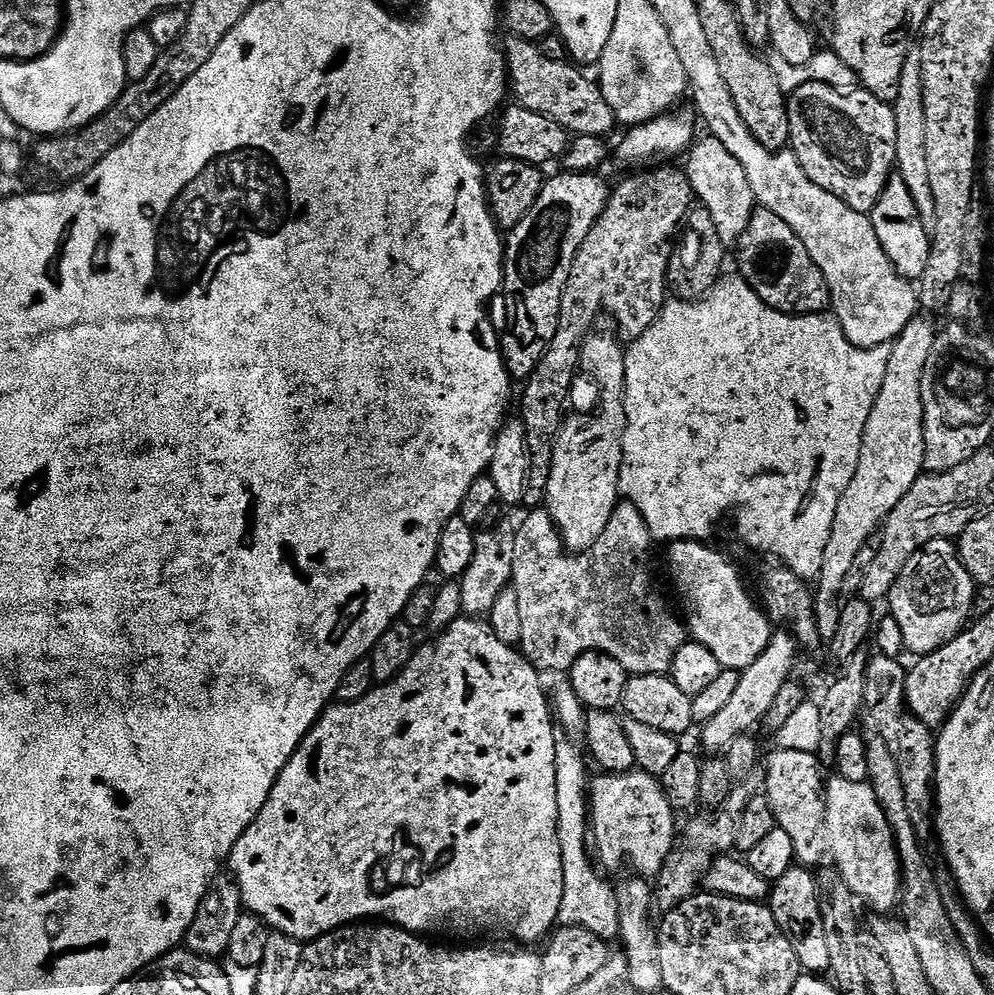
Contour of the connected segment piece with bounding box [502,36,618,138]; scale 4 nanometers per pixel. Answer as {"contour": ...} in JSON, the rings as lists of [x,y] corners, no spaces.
{"contour":[[[517,36],[509,39],[509,44],[503,45],[505,61],[508,65],[508,79],[510,81],[510,92],[514,97],[515,103],[526,110],[534,110],[534,114],[542,114],[542,118],[550,118],[553,122],[558,122],[569,134],[578,136],[599,136],[608,138],[615,128],[618,128],[618,121],[614,110],[610,110],[610,102],[602,94],[599,83],[588,76],[583,76],[572,62],[563,60],[554,62],[554,58],[546,58],[546,54],[540,49],[539,43],[523,40]]]}

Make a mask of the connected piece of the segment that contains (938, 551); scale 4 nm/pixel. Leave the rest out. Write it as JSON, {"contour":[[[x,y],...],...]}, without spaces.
{"contour":[[[951,539],[932,540],[914,553],[910,562],[906,562],[906,570],[902,570],[890,597],[890,614],[898,622],[905,649],[919,658],[951,642],[973,619],[976,591],[978,585],[960,560],[957,545]]]}

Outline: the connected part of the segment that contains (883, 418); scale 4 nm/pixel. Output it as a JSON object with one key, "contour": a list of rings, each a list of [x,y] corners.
{"contour":[[[918,314],[906,326],[906,330],[902,330],[902,334],[892,341],[892,353],[890,354],[890,362],[886,362],[886,378],[882,378],[882,390],[878,394],[878,398],[874,402],[874,410],[870,410],[870,419],[866,422],[866,430],[862,438],[862,454],[858,458],[858,470],[854,474],[854,478],[850,482],[850,486],[846,486],[846,494],[842,494],[842,502],[838,502],[838,514],[834,514],[834,526],[830,530],[830,542],[826,542],[826,554],[822,554],[822,570],[818,577],[818,583],[814,588],[814,603],[816,606],[816,621],[818,622],[818,632],[821,641],[830,644],[835,637],[835,631],[838,630],[839,616],[841,612],[842,593],[844,591],[844,583],[846,582],[846,573],[850,570],[850,566],[854,566],[854,558],[858,558],[858,550],[862,550],[862,546],[866,546],[866,542],[873,539],[881,531],[882,525],[888,519],[888,515],[894,510],[894,506],[898,506],[898,502],[902,502],[902,498],[906,494],[906,490],[910,490],[910,486],[914,486],[914,482],[925,471],[924,466],[924,407],[922,406],[922,374],[926,374],[926,358],[930,358],[930,354],[934,350],[934,342],[938,331],[937,325],[932,325],[928,320],[929,317],[924,314]]]}

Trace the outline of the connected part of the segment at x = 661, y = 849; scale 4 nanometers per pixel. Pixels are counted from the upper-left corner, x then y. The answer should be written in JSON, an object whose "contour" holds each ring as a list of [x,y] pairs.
{"contour":[[[633,770],[626,774],[600,774],[590,784],[590,836],[594,841],[594,852],[601,865],[609,864],[616,868],[623,862],[624,856],[637,868],[641,877],[652,878],[659,873],[664,860],[678,844],[678,813],[670,806],[659,779],[645,772]]]}

